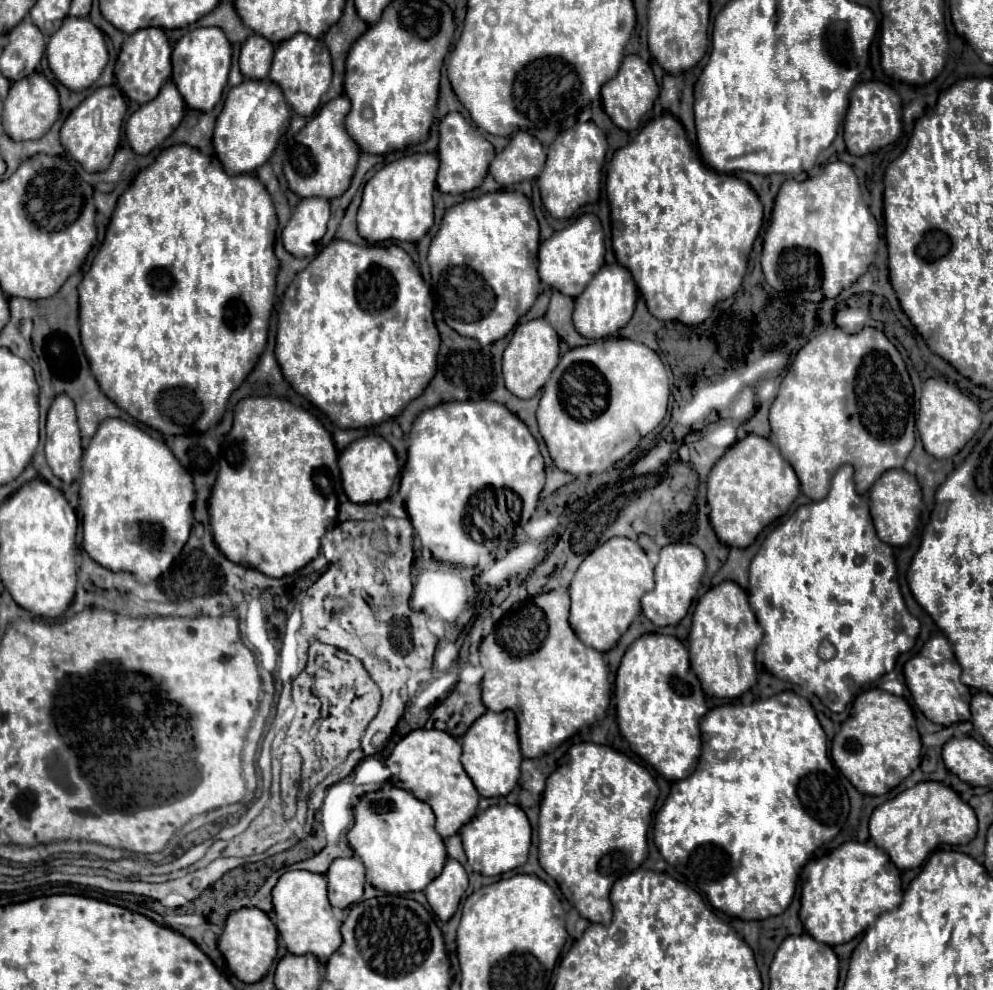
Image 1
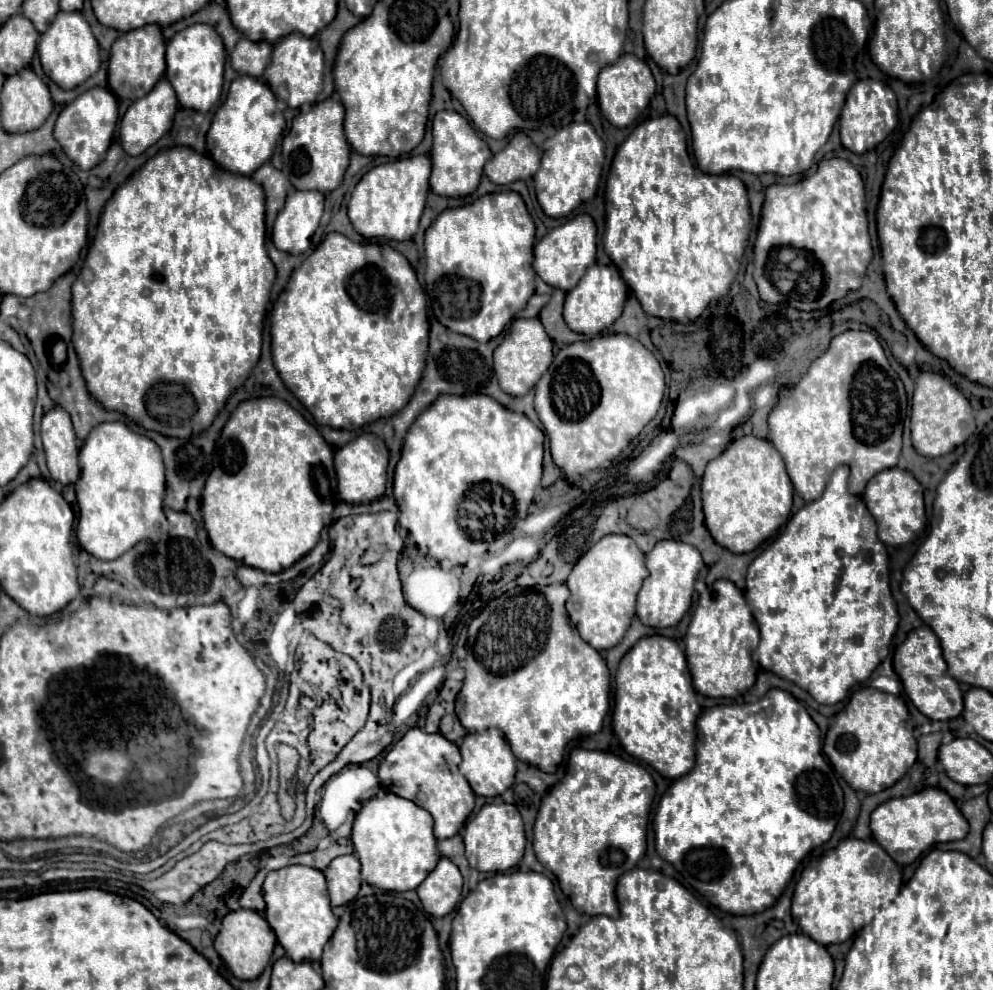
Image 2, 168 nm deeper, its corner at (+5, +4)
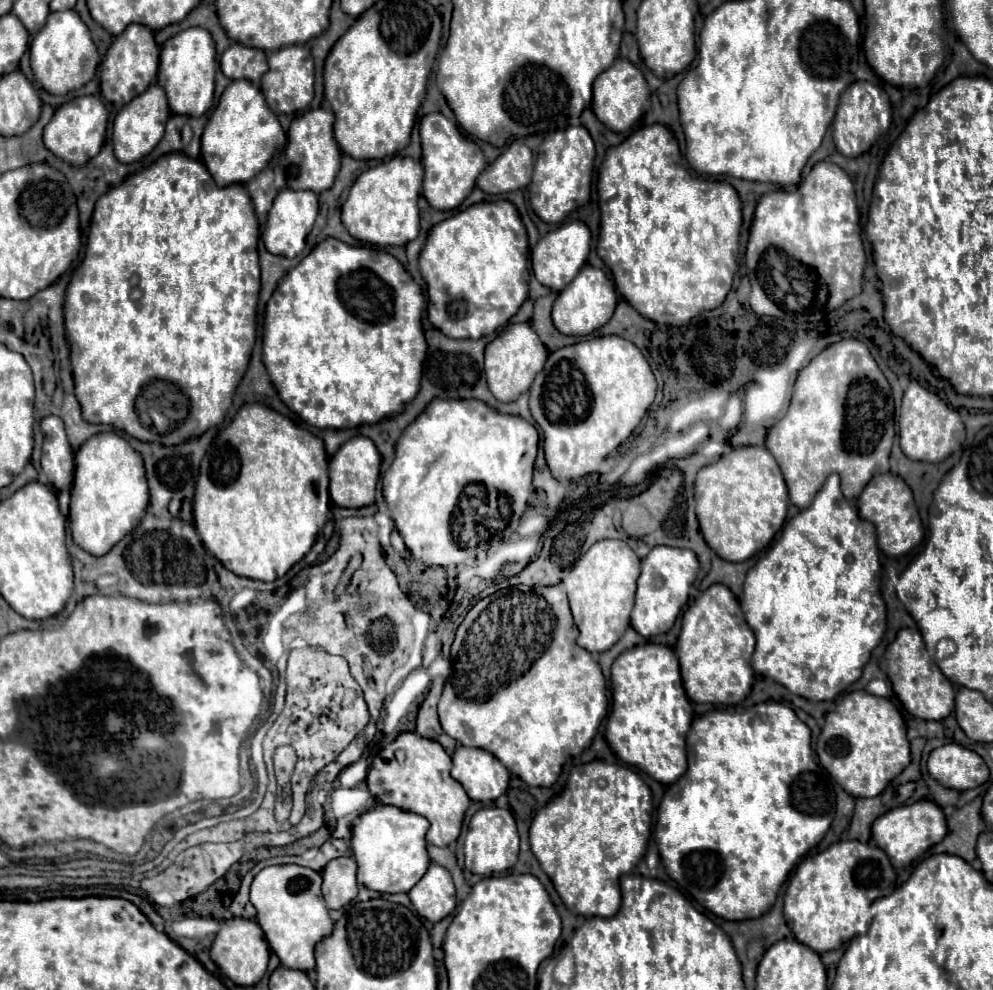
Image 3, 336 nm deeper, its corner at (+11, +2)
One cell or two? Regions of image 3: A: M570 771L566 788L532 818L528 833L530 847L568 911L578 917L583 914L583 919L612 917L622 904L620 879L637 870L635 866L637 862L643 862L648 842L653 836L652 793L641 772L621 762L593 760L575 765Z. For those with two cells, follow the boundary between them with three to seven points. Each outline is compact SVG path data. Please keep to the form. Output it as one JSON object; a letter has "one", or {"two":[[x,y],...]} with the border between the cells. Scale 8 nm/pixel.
{"A":"one"}

